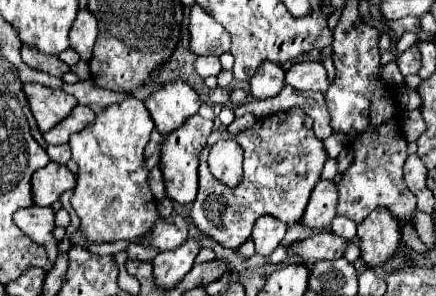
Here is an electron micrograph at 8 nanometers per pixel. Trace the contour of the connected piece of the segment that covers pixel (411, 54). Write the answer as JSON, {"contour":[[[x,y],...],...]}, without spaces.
{"contour":[[[410,47],[404,53],[400,53],[398,55],[398,67],[400,67],[402,75],[418,73],[418,69],[420,69],[420,51],[418,51],[418,47]]]}

